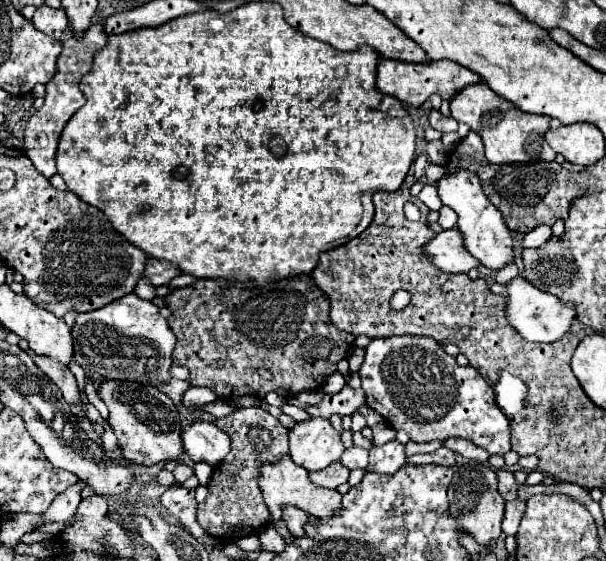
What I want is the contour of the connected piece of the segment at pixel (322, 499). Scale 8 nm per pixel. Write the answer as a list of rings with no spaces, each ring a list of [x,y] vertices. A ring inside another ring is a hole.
[[[285,455],[283,459],[279,459],[277,463],[265,463],[265,467],[261,467],[261,479],[259,479],[259,487],[263,491],[265,497],[265,505],[271,511],[271,522],[276,523],[281,519],[281,509],[285,505],[295,505],[303,511],[307,511],[313,517],[337,517],[341,513],[341,493],[335,489],[325,489],[325,487],[317,487],[309,481],[309,473],[295,465],[291,461],[289,455]]]

